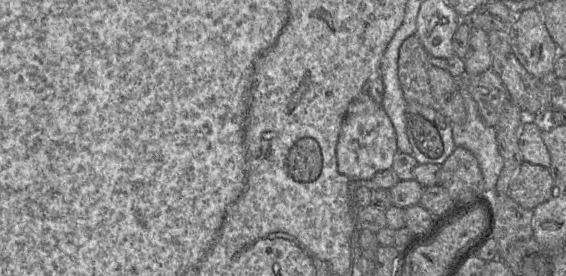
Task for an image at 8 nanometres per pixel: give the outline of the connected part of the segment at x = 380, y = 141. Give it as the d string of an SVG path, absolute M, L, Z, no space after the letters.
M362 92L350 103L336 147L338 172L352 181L371 181L378 172L391 169L397 153L396 134L383 107Z

